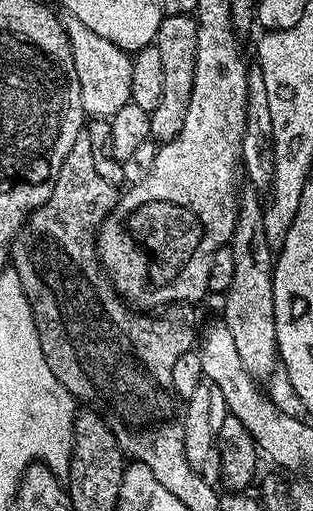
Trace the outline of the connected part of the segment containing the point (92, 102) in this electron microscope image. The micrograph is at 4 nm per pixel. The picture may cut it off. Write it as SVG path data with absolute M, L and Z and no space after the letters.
M67 17L62 20L62 25L71 46L73 65L77 69L77 81L81 85L84 112L91 117L113 116L123 105L131 102L132 56L117 45L113 45L113 41L81 25L81 21Z

